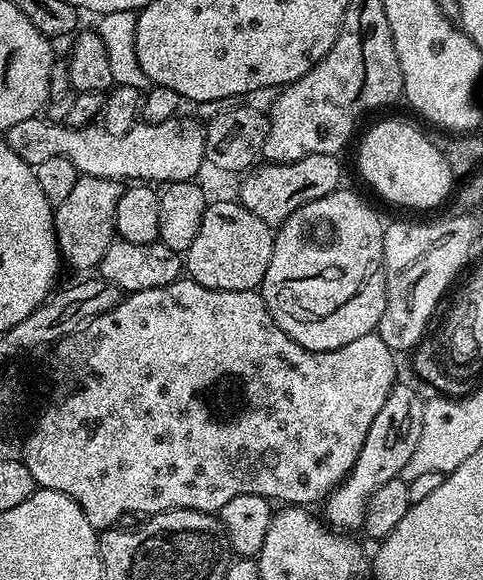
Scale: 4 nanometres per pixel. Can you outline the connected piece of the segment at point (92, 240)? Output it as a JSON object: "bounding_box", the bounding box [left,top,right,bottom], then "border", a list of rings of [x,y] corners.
{"bounding_box":[54,177,122,272],"border":[[[78,177],[72,193],[54,212],[54,234],[58,237],[58,252],[65,265],[67,262],[74,270],[86,270],[82,272],[90,272],[98,267],[104,252],[108,252],[116,240],[116,204],[122,191],[119,183],[107,178]]]}

